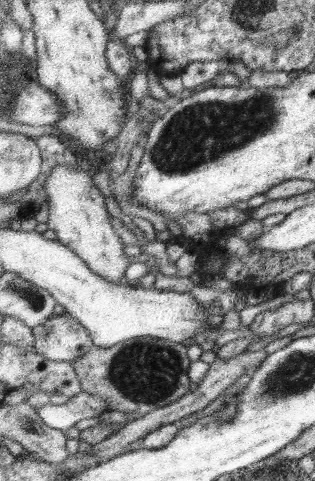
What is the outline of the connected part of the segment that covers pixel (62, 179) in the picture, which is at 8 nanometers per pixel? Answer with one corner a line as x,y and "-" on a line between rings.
65,163
54,167
44,182
50,211
46,225
47,229
56,233
57,241
74,251
92,272
112,284
118,284
131,263
124,252
119,232
114,231
109,222
105,198
96,186
92,184
90,172
80,167
68,167

